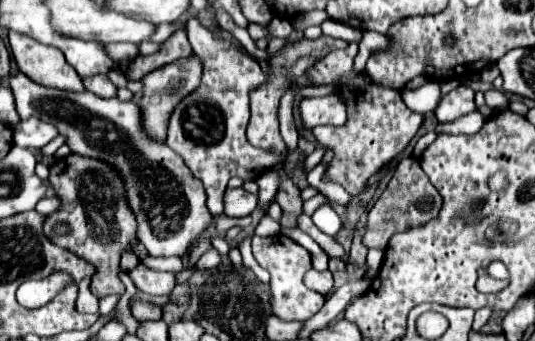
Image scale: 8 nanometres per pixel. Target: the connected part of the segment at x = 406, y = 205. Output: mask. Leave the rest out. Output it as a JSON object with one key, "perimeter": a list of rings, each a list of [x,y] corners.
{"perimeter":[[[405,157],[399,161],[387,189],[383,191],[383,195],[377,199],[377,203],[369,211],[367,233],[363,237],[363,243],[367,247],[385,249],[387,241],[391,239],[393,233],[405,231],[405,229],[421,225],[421,223],[427,223],[429,219],[433,219],[437,215],[439,209],[441,209],[441,195],[429,183],[427,175],[419,167],[419,161],[415,157]]]}

